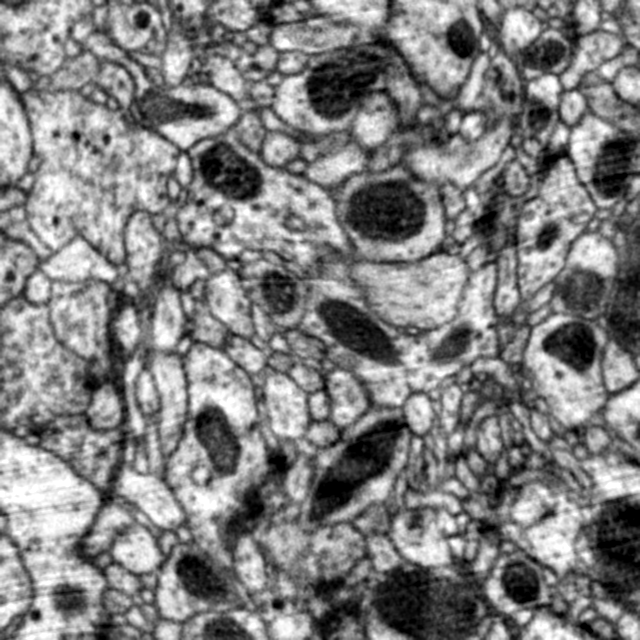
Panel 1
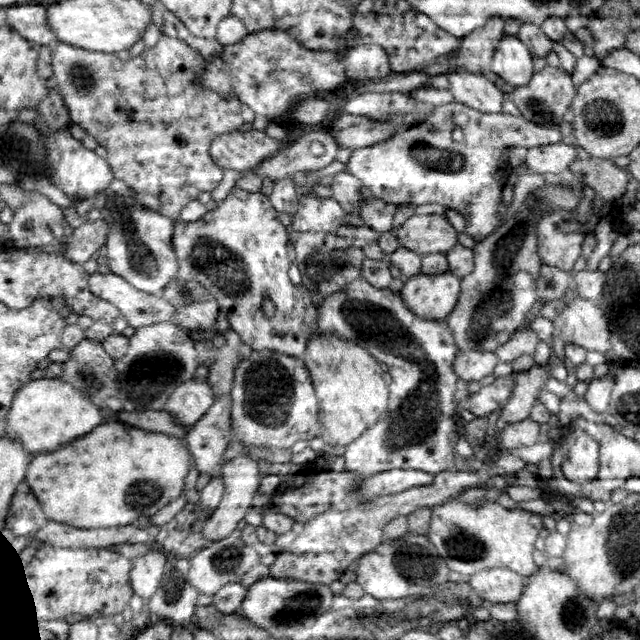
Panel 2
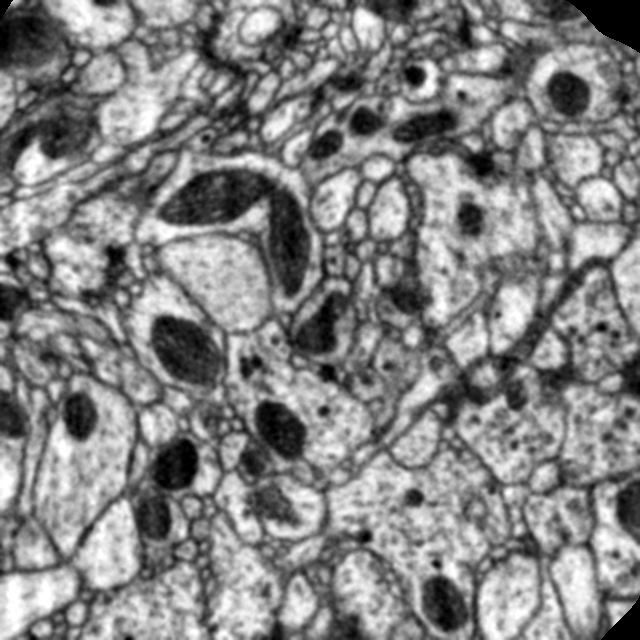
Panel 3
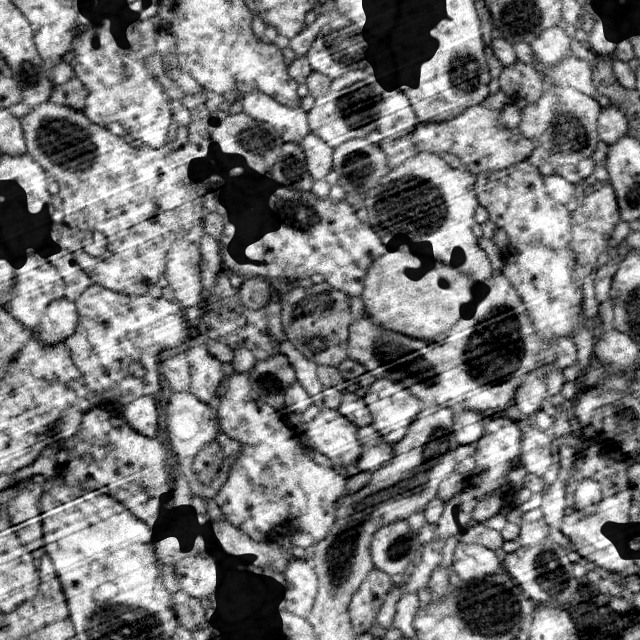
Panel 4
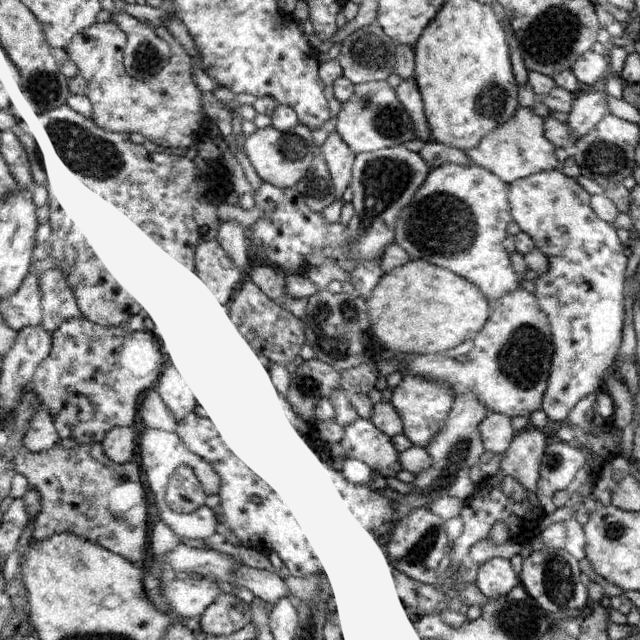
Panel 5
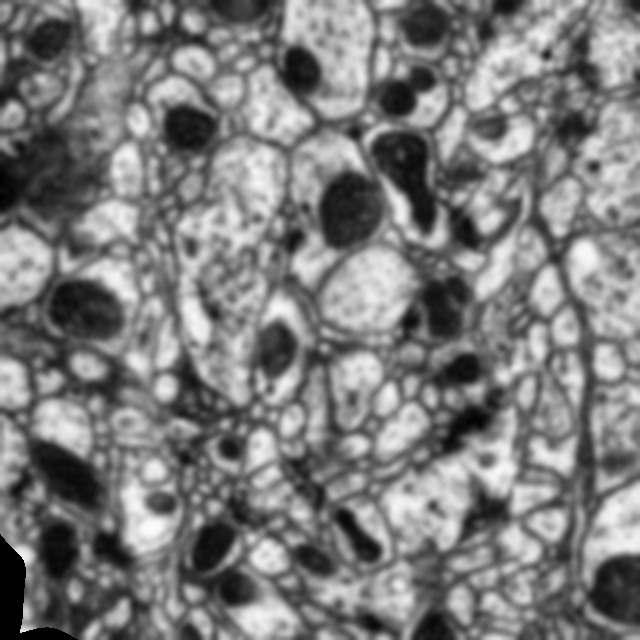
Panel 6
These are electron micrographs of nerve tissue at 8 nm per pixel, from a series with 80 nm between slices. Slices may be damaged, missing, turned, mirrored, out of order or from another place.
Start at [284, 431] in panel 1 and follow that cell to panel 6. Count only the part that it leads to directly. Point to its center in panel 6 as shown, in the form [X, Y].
[401, 433]

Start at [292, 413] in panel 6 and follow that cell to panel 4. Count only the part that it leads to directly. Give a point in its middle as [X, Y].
[467, 427]

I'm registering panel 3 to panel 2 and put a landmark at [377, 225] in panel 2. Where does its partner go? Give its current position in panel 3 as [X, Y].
[378, 270]

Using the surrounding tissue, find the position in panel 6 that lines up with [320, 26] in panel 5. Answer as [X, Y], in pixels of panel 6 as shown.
[476, 8]

